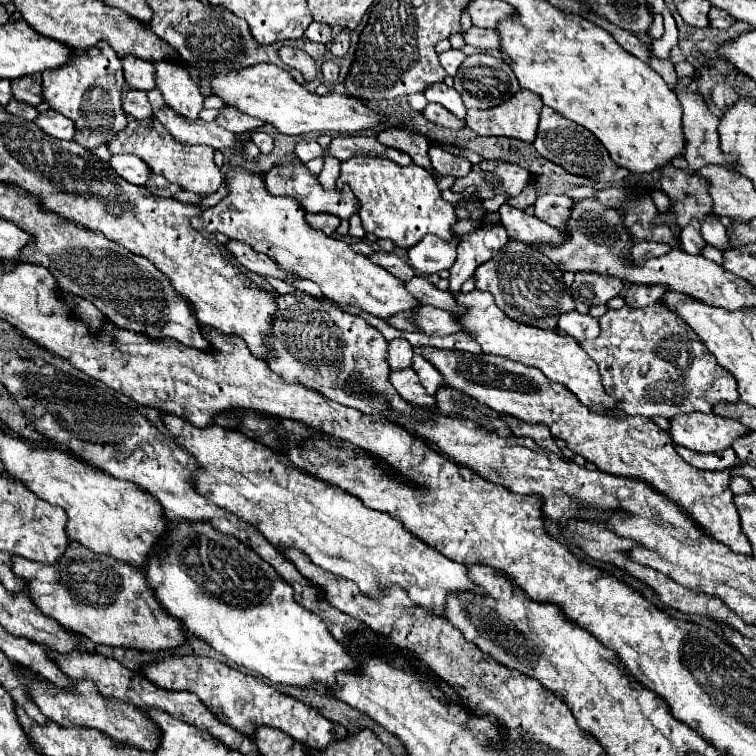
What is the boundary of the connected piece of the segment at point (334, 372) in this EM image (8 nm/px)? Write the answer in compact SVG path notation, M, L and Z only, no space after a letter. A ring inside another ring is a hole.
M296 291L294 295L280 295L278 313L270 329L270 345L272 351L266 363L288 383L300 383L322 393L330 401L354 407L362 413L384 415L390 421L396 421L396 415L404 413L418 415L418 411L412 411L412 405L408 405L388 383L388 341L376 327L368 325L356 315L342 313L336 307L318 303L314 297L308 297L302 291ZM360 393L388 397L392 411L386 409L384 399L356 397Z

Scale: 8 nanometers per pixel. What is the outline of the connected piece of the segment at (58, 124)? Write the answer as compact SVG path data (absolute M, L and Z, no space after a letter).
M48 109L46 113L40 113L36 117L36 125L46 133L52 135L56 139L66 139L70 141L74 137L74 123L70 119L66 119L64 115Z

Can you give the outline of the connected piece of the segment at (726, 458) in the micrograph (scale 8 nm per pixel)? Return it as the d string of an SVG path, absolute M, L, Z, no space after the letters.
M676 447L678 455L684 457L686 463L690 463L692 467L698 469L724 469L724 467L732 467L736 463L736 453L728 447L724 451L716 451L716 453L698 453L698 451L686 451L686 447Z

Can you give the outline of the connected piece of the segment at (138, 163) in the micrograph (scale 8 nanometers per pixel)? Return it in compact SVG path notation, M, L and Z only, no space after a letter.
M114 155L110 165L122 179L134 185L144 185L148 181L148 175L152 173L150 167L144 165L140 157L134 155Z

